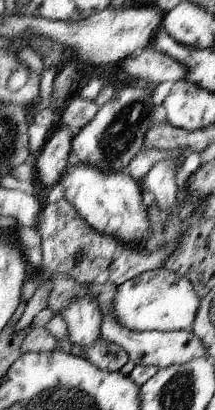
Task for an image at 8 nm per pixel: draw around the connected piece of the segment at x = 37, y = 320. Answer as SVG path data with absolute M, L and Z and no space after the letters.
M44 308L34 316L34 321L22 340L21 349L26 352L41 352L55 350L58 347L57 339L46 329L46 324L54 316L50 308Z

